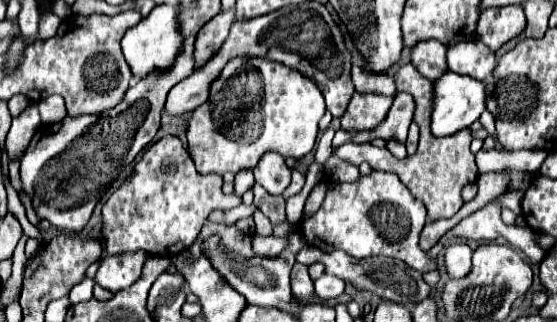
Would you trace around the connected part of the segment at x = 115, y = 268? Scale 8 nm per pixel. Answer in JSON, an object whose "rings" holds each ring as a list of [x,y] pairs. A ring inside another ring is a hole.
{"rings":[[[144,251],[114,255],[114,257],[106,255],[104,259],[100,259],[100,269],[98,269],[94,281],[112,293],[122,291],[140,277],[144,261],[146,261]]]}

